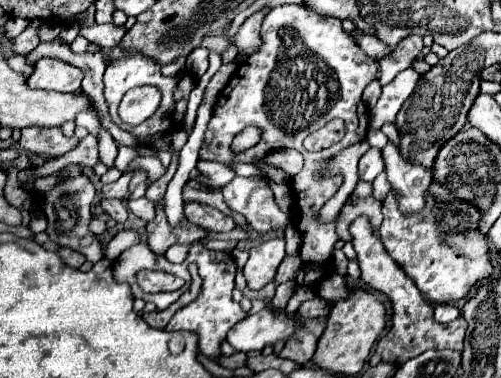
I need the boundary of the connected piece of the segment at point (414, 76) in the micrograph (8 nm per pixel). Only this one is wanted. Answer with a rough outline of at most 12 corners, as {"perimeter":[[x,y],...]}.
{"perimeter":[[404,69],[371,110],[370,128],[394,123],[420,75]]}

